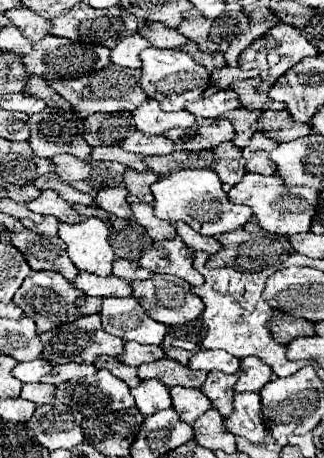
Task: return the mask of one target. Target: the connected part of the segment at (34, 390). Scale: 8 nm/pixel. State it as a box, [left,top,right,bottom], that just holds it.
[21,383,57,405]

